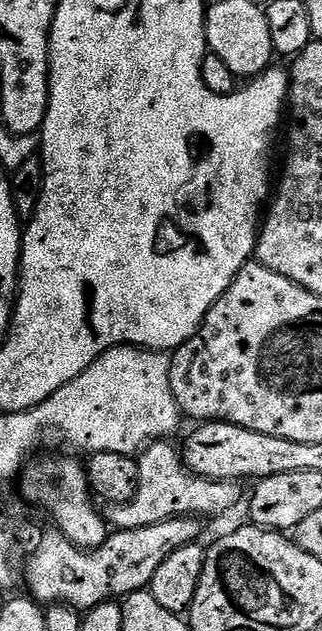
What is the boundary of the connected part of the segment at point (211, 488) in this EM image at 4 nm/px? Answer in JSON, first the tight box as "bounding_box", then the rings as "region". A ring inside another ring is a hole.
{"bounding_box":[109,440,239,530],"region":[[[167,440],[152,442],[138,455],[139,491],[131,502],[114,507],[109,514],[110,521],[120,530],[136,530],[149,524],[164,522],[170,518],[204,516],[203,514],[223,514],[239,498],[238,485],[227,480],[200,478],[191,473],[183,462],[180,451],[171,447]]]}

